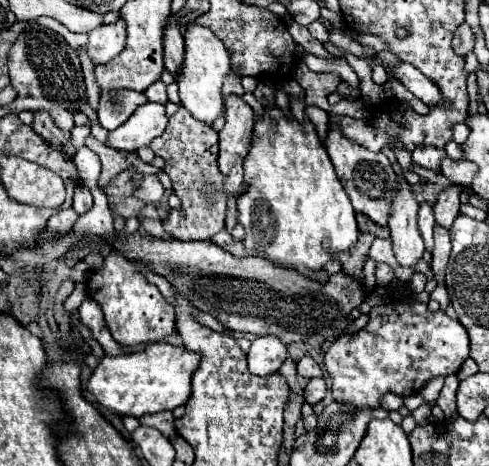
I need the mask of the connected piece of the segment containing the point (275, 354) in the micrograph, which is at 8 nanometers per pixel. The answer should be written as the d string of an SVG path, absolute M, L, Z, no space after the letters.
M262 335L252 341L248 351L248 369L254 375L270 375L280 369L286 359L286 345L274 335Z

